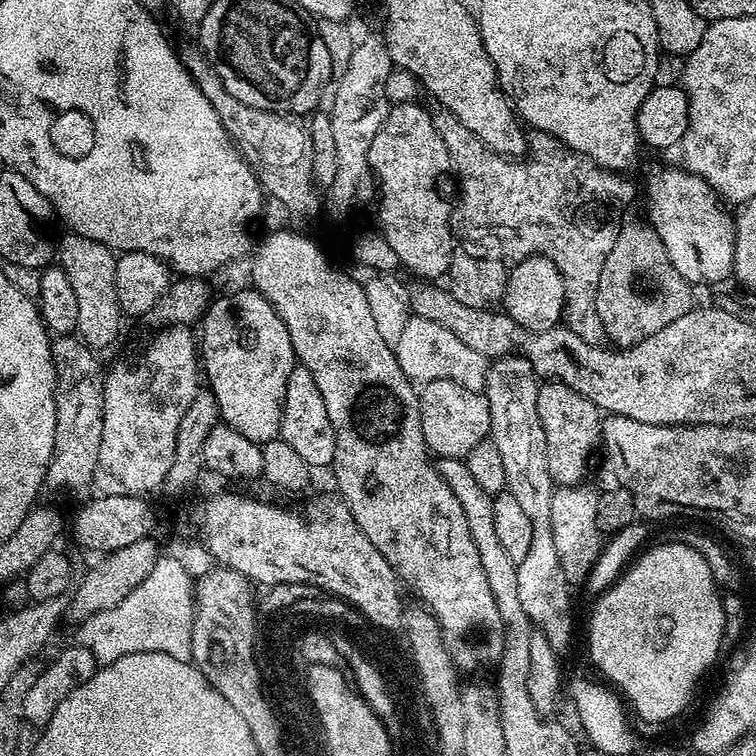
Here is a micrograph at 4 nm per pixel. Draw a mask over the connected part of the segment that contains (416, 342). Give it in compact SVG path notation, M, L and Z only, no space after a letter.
M412 316L402 330L402 336L394 346L396 360L409 380L425 385L431 380L453 380L466 390L483 393L486 374L490 363L489 357L478 350L470 350L466 342L454 338L450 330L442 330L438 322L428 322L426 318Z

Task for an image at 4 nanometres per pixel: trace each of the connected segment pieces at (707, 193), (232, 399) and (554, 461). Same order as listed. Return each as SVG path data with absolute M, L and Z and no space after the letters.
M664 168L649 178L647 223L651 224L658 234L674 270L678 270L678 274L682 274L682 278L686 278L689 284L693 286L716 284L719 280L729 279L736 245L733 217L731 215L728 217L724 213L725 205L701 176L695 176L690 171L677 168Z
M247 291L217 295L202 317L204 333L199 333L198 340L202 345L202 372L208 375L207 387L216 399L219 419L263 446L280 435L286 382L298 361L290 334L274 306L259 292Z
M544 382L537 387L538 418L546 434L546 462L552 475L553 485L568 484L576 486L588 472L588 459L592 447L601 443L601 409L592 404L585 396L578 394L570 386L559 382Z

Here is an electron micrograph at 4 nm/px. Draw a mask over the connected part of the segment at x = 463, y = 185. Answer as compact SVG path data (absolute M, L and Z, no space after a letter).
M440 110L435 113L434 119L442 142L446 142L448 162L451 171L456 171L456 184L460 187L460 197L456 204L454 200L454 207L450 212L453 233L460 235L461 232L472 244L484 244L485 253L499 254L508 262L519 262L529 256L546 257L554 266L558 266L562 274L563 323L584 340L599 341L602 333L596 313L596 281L617 240L620 226L624 222L622 216L634 198L633 184L622 177L625 175L598 167L579 153L565 148L558 140L536 138L540 140L533 144L531 141L523 158L509 158L487 148L452 113Z

